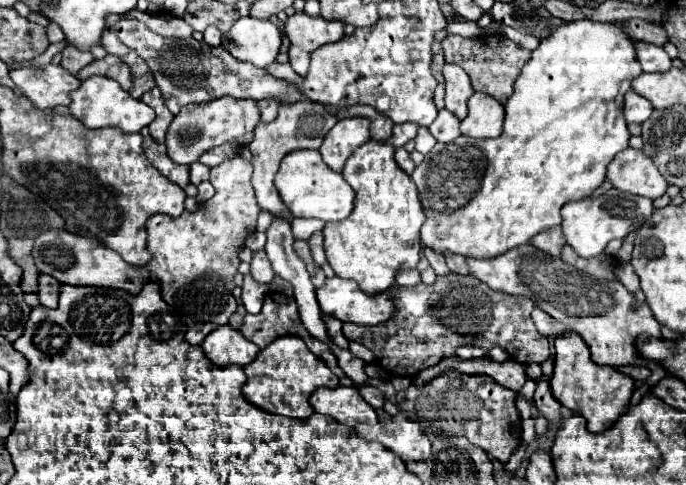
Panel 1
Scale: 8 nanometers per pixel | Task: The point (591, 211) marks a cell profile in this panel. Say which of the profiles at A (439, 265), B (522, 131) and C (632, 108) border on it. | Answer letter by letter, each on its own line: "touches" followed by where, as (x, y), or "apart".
A: apart
B: touches (570, 201)
C: apart

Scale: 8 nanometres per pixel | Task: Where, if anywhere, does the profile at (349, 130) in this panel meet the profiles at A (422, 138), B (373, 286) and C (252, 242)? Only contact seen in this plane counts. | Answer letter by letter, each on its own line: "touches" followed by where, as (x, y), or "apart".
A: apart
B: touches (352, 153)
C: apart

